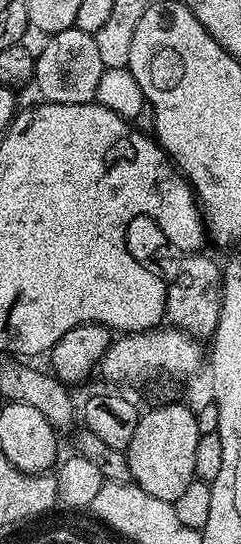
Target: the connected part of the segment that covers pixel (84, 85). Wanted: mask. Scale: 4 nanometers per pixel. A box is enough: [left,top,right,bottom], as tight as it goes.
[33,29,104,103]

